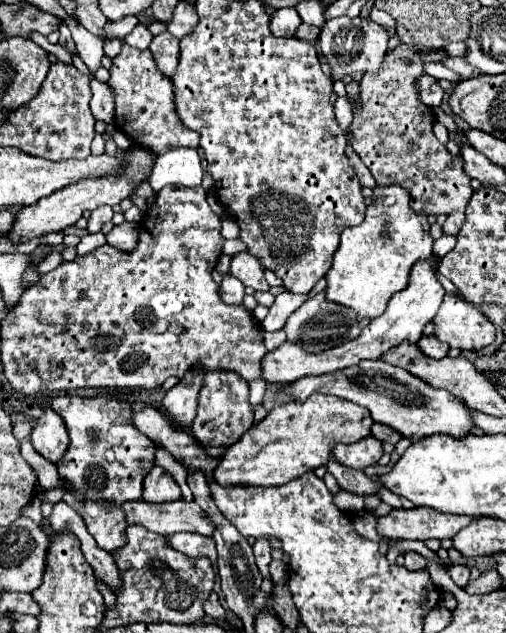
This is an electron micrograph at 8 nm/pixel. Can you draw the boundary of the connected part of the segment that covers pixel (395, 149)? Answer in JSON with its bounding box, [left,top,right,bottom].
[348,42,474,236]

